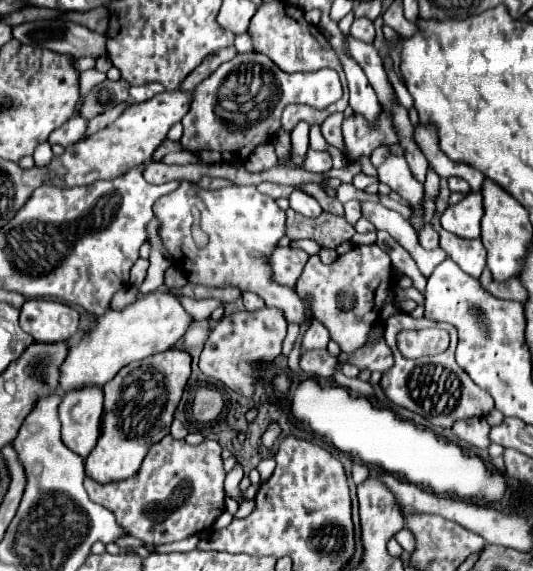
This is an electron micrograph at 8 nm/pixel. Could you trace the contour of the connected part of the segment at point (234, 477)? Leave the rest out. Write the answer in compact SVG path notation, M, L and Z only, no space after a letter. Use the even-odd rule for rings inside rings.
M238 463L232 471L226 474L224 480L224 490L227 497L234 499L237 503L242 503L245 499L240 496L239 483L244 476L243 468Z

